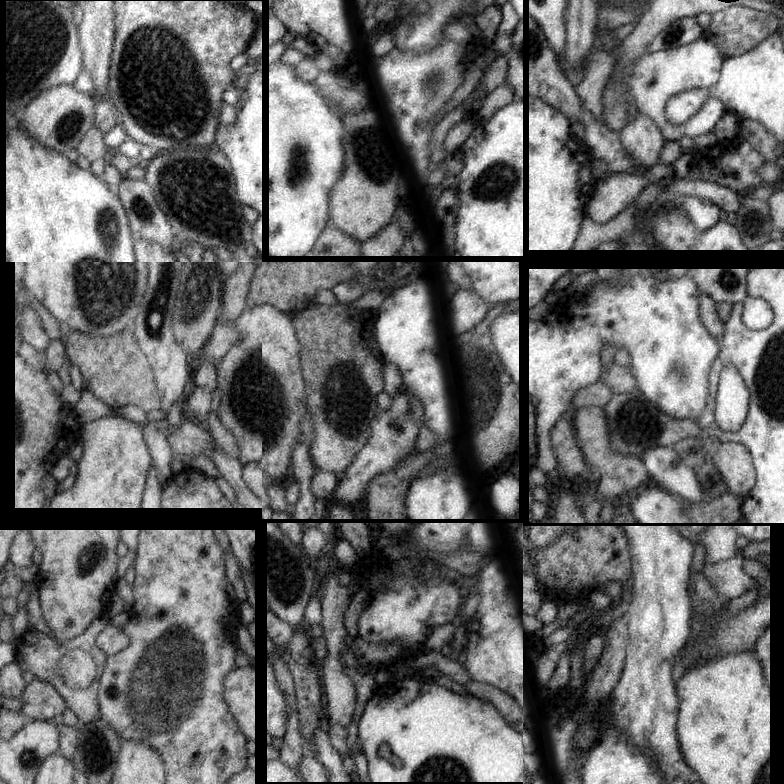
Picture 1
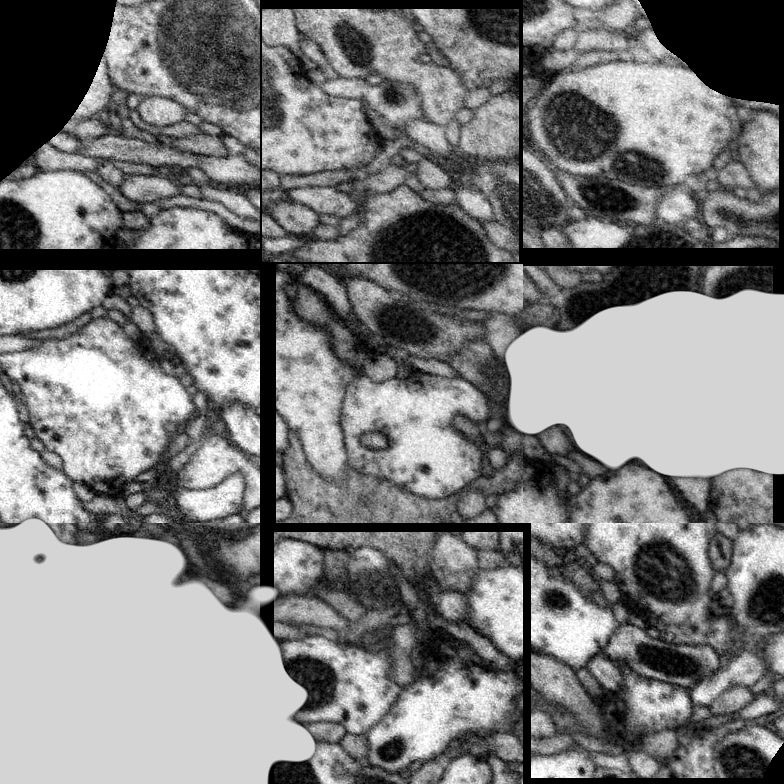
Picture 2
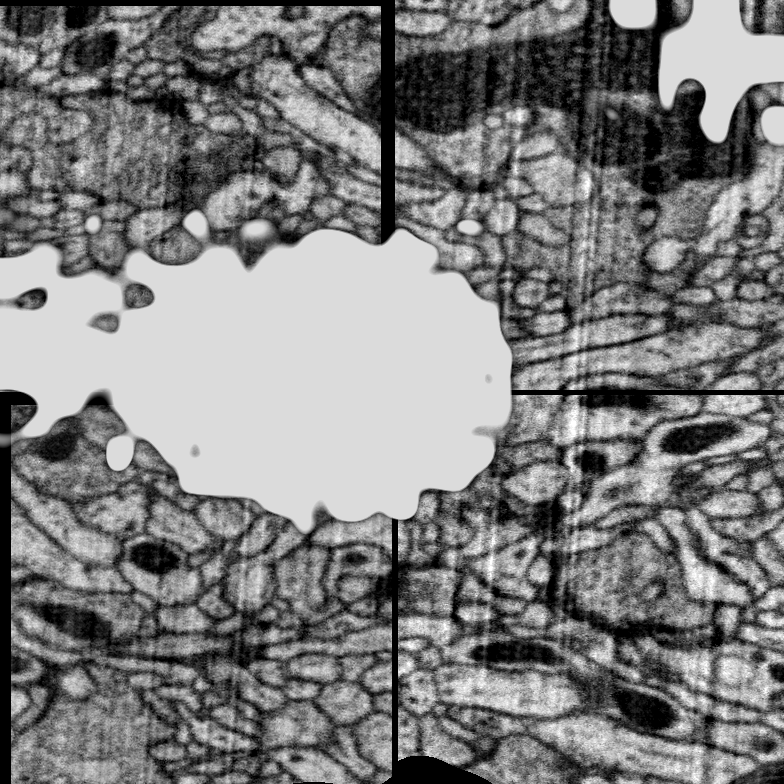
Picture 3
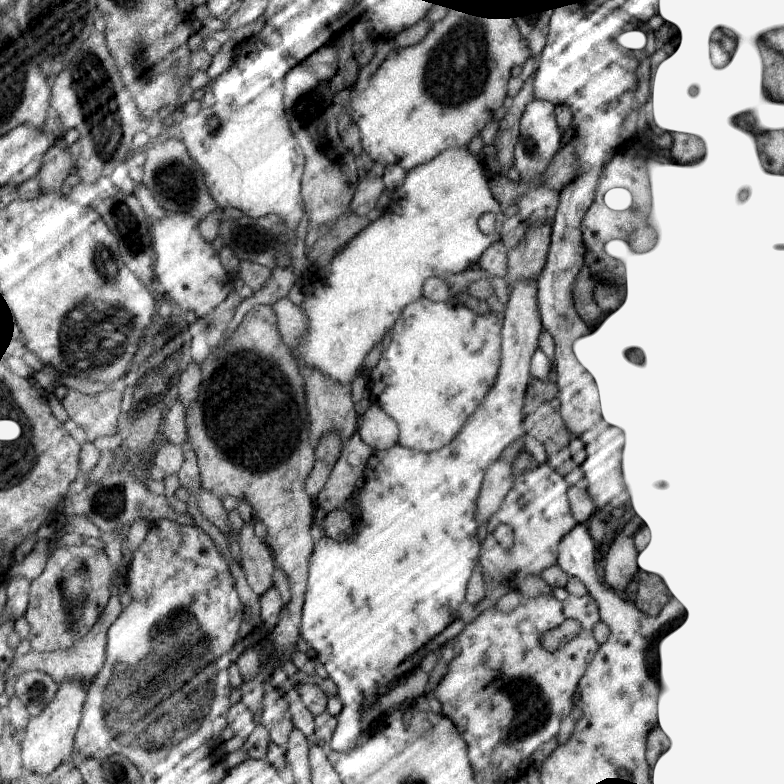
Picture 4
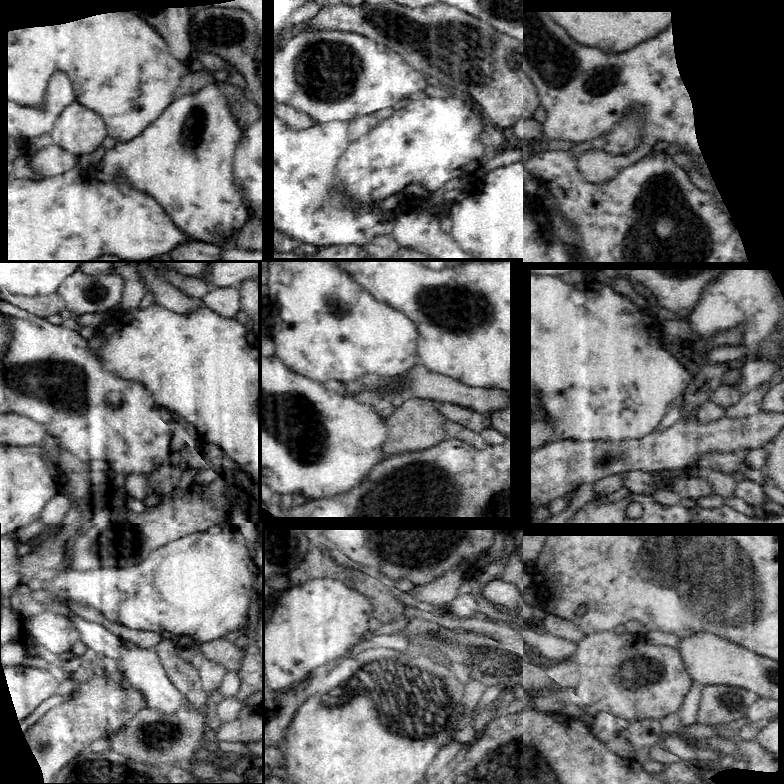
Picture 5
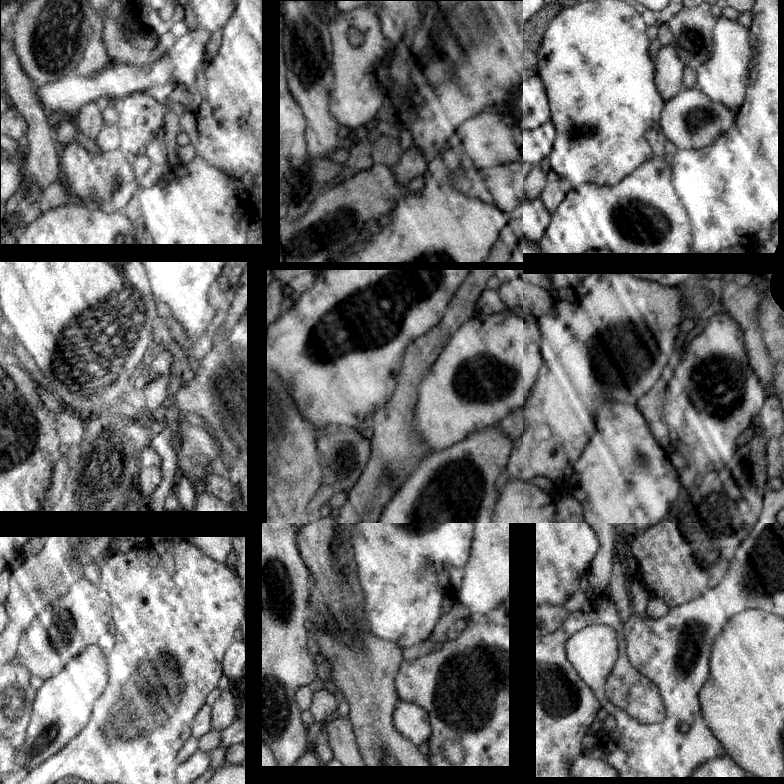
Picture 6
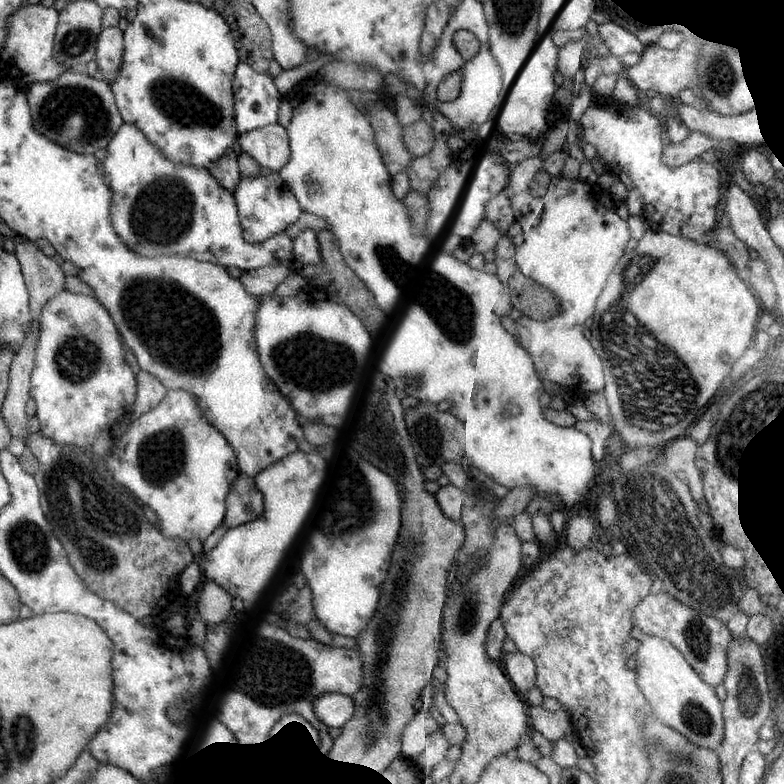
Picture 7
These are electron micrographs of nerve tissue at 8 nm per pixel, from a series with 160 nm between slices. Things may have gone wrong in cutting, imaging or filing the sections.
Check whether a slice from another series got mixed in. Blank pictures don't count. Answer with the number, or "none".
3

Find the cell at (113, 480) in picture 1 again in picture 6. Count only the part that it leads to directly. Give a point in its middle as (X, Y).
(61, 631)

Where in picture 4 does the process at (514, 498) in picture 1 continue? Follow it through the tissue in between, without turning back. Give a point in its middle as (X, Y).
(641, 678)

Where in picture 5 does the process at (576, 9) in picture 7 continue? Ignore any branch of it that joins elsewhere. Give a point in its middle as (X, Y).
(56, 633)

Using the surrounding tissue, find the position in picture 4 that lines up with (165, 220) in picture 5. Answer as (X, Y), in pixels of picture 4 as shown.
(589, 200)

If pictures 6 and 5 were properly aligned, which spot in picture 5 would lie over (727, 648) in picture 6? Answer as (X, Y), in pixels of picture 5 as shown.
(575, 33)

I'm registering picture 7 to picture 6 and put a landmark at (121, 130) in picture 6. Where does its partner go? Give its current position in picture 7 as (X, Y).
(650, 158)

